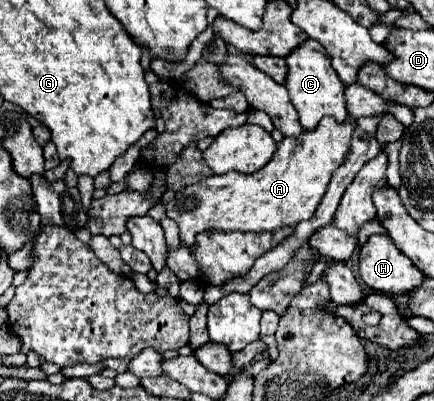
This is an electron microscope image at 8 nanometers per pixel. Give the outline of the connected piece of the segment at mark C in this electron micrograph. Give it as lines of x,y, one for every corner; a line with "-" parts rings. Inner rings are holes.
306,40
304,44
300,44
300,48
296,48
296,52
286,56
286,62
288,62
286,90
290,94
290,102
294,104
294,108
298,112
298,120
300,120
302,128
314,130
324,116
332,116
332,118
336,118
336,122
342,124
348,118
344,84
340,84
340,78
336,76
334,68
330,66
328,52
324,52
324,48
320,48
320,44
316,44
316,40

